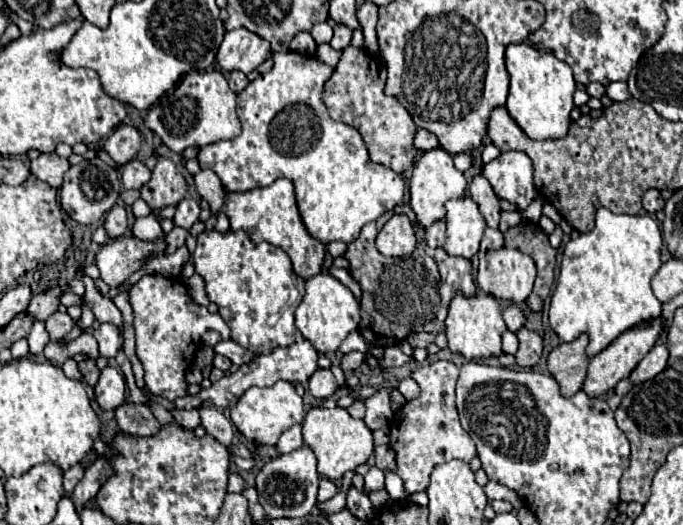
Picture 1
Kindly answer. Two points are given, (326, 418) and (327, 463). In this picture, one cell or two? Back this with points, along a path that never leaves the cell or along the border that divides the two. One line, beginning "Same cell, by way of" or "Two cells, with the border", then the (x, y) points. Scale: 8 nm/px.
Same cell, by way of (325, 462)

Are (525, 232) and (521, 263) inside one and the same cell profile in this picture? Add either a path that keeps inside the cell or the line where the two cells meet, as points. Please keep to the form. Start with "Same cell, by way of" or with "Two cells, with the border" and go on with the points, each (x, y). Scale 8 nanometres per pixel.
Two cells, with the border (504, 246), (519, 249), (522, 253), (530, 255), (534, 259), (534, 263), (536, 263), (537, 277), (533, 291), (526, 299), (525, 304)

